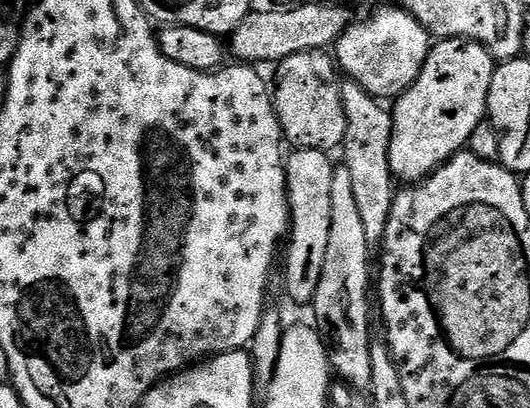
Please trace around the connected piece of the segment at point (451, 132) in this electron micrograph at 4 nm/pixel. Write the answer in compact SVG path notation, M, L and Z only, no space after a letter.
M448 37L439 39L434 42L429 51L429 55L425 59L425 67L421 67L421 75L417 75L417 79L408 89L406 89L399 97L394 98L393 105L395 109L390 110L391 114L391 142L389 143L389 167L391 174L395 176L396 182L399 183L418 183L430 177L432 173L440 169L451 157L456 157L458 153L467 149L469 139L473 135L473 131L487 117L487 100L489 99L489 87L493 83L493 75L497 68L497 62L492 57L491 52L481 43L476 41L466 41L460 37Z

